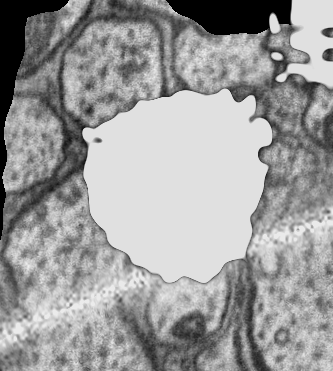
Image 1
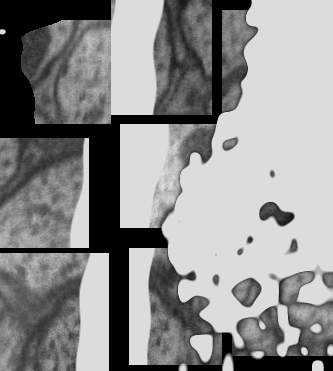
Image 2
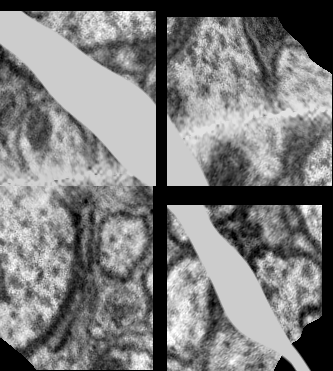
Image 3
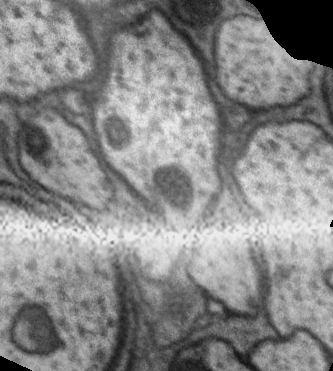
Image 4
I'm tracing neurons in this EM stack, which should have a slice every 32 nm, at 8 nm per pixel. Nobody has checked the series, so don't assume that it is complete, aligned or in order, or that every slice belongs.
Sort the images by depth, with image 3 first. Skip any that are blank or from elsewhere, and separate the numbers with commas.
3, 4, 2, 1

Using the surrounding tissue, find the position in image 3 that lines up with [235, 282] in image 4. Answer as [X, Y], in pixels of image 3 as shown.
[181, 321]

